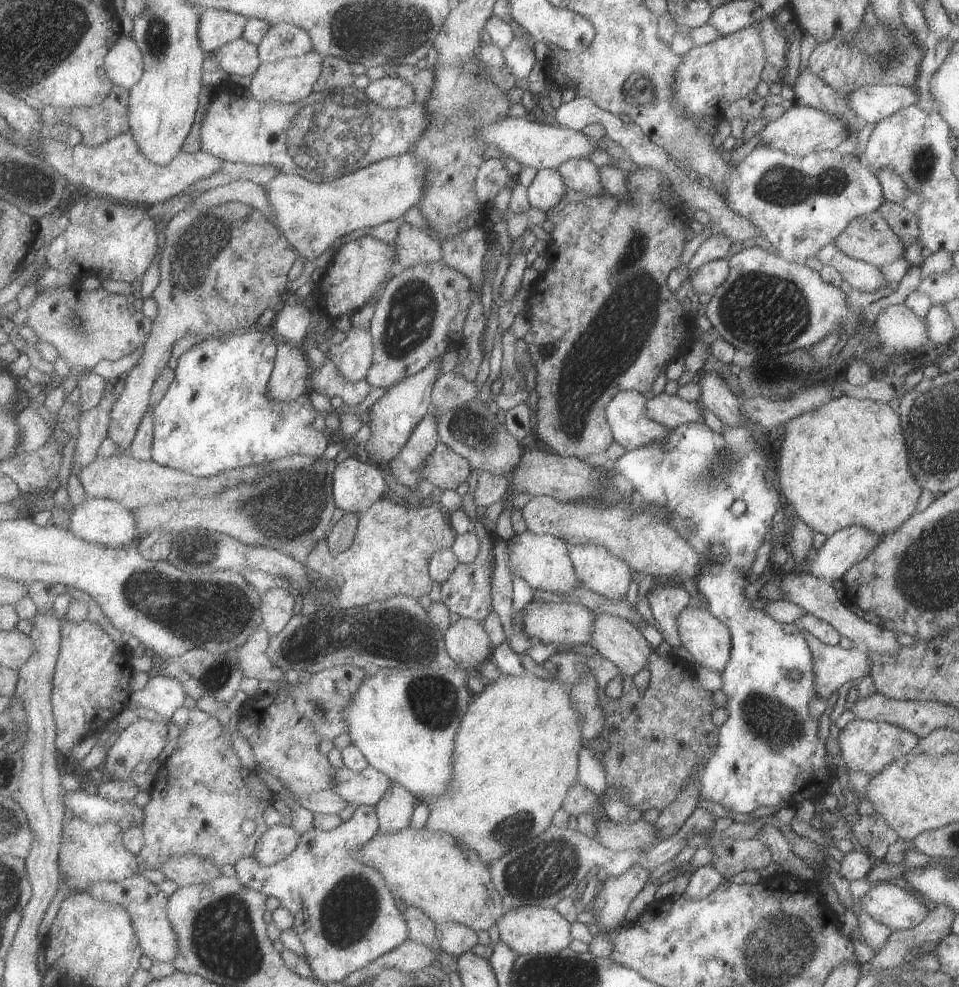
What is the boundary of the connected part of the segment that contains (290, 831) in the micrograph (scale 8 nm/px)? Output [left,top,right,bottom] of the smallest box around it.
[254,825,303,865]

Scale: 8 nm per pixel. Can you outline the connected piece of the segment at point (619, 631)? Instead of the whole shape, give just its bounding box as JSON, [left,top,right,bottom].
[590,614,654,677]

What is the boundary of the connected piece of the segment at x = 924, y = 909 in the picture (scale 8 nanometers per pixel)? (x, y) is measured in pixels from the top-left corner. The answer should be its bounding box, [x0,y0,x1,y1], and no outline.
[857,881,931,931]

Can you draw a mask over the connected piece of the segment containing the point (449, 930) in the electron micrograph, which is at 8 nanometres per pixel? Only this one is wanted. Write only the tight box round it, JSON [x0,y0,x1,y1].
[437,922,481,957]

